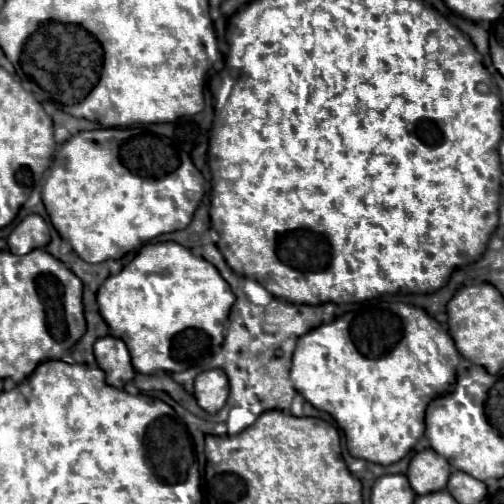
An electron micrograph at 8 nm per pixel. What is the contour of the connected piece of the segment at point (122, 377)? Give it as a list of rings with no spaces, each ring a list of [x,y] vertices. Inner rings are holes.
[[[105,336],[95,342],[95,358],[99,368],[107,376],[107,384],[115,388],[123,388],[129,380],[135,378],[135,368],[131,364],[131,356],[123,340]]]

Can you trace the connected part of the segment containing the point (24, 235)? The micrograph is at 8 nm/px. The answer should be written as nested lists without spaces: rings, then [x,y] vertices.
[[[29,214],[13,228],[7,244],[13,254],[27,254],[35,248],[45,248],[49,244],[49,228],[41,216]]]

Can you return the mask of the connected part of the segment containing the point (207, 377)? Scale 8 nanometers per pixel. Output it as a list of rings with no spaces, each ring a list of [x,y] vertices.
[[[219,368],[205,370],[195,378],[195,398],[203,410],[211,414],[219,412],[225,406],[227,396],[229,396],[229,380],[223,370]]]

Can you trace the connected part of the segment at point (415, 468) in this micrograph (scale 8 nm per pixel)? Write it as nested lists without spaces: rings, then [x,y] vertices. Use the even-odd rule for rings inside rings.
[[[431,448],[417,452],[409,462],[407,470],[409,484],[417,494],[443,490],[447,486],[449,474],[451,474],[449,462]]]

